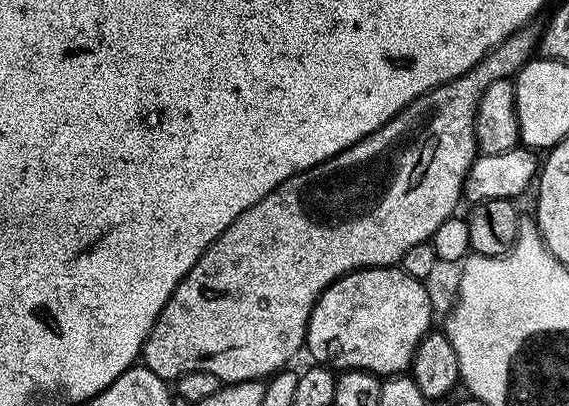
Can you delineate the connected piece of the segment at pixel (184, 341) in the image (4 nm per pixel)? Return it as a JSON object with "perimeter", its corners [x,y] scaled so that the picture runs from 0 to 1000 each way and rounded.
{"perimeter":[[[923,67],[909,81],[900,81],[888,101],[875,106],[875,116],[861,123],[831,170],[819,175],[819,185],[749,224],[740,239],[721,251],[705,278],[692,283],[692,293],[685,293],[685,303],[678,303],[664,323],[643,333],[629,352],[608,362],[596,382],[566,399],[555,414],[541,416],[534,426],[503,441],[482,470],[475,470],[475,480],[453,490],[453,500],[446,500],[438,515],[425,520],[425,530],[418,530],[418,539],[411,539],[411,549],[404,549],[404,559],[397,559],[397,569],[390,569],[390,579],[383,589],[376,589],[376,599],[369,599],[369,608],[362,608],[362,618],[344,640],[341,658],[334,658],[330,675],[313,697],[313,707],[302,722],[288,764],[278,776],[278,786],[257,835],[250,897],[293,943],[306,943],[315,929],[343,909],[369,914],[369,924],[383,924],[383,933],[390,943],[429,936],[455,938],[476,929],[482,919],[490,919],[511,892],[506,887],[525,860],[536,857],[541,788],[564,722],[573,717],[573,707],[580,707],[594,685],[608,680],[610,672],[626,670],[627,663],[694,655],[707,638],[707,628],[714,628],[714,618],[721,618],[721,608],[735,608],[735,599],[757,594],[763,569],[770,569],[770,559],[777,559],[777,549],[784,549],[784,539],[803,522],[801,502],[815,485],[815,443],[831,397],[840,384],[837,315],[833,313],[840,254],[847,244],[854,214],[861,214],[861,204],[868,204],[875,195],[905,192],[916,165],[937,148],[944,121],[946,81],[940,69],[935,74],[935,67]]]}

